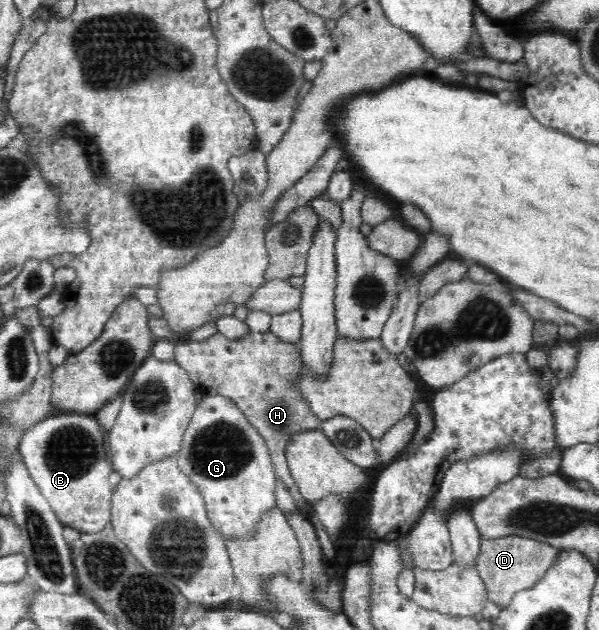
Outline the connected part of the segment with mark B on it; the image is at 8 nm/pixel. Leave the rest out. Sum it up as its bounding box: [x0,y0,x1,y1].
[18,413,113,534]

